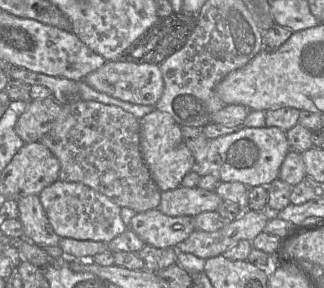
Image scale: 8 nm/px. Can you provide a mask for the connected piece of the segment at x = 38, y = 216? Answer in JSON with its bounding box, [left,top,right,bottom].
[17,195,60,246]

